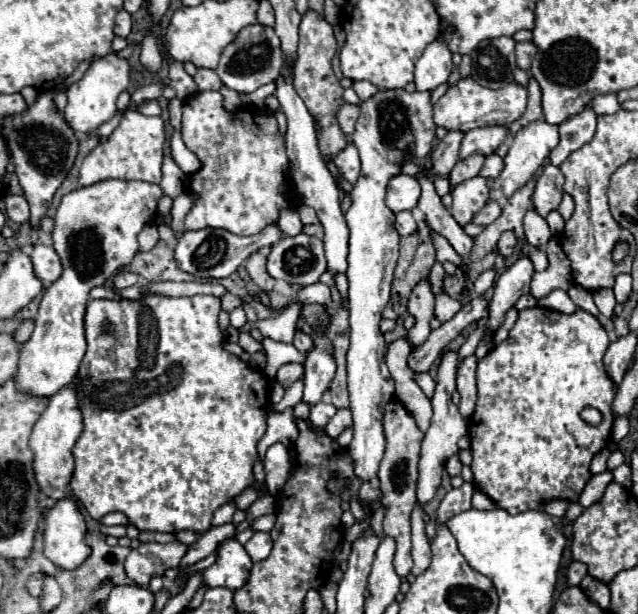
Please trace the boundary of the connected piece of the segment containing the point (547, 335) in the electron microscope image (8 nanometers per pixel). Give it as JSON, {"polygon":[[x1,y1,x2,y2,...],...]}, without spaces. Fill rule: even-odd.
{"polygon":[[536,307,520,311,510,337,478,363,478,403,468,421,472,437,470,467,474,471,474,487,486,493,498,507,508,513,522,513,528,509,540,509,540,505,550,499,566,499,570,503,578,501,590,479,588,465,592,457,610,443,614,421,610,407,618,387,608,377,602,363,608,345,610,341,604,327,584,309,566,315],[584,407,600,409,604,415,602,425,592,427,582,421,580,411]]}

